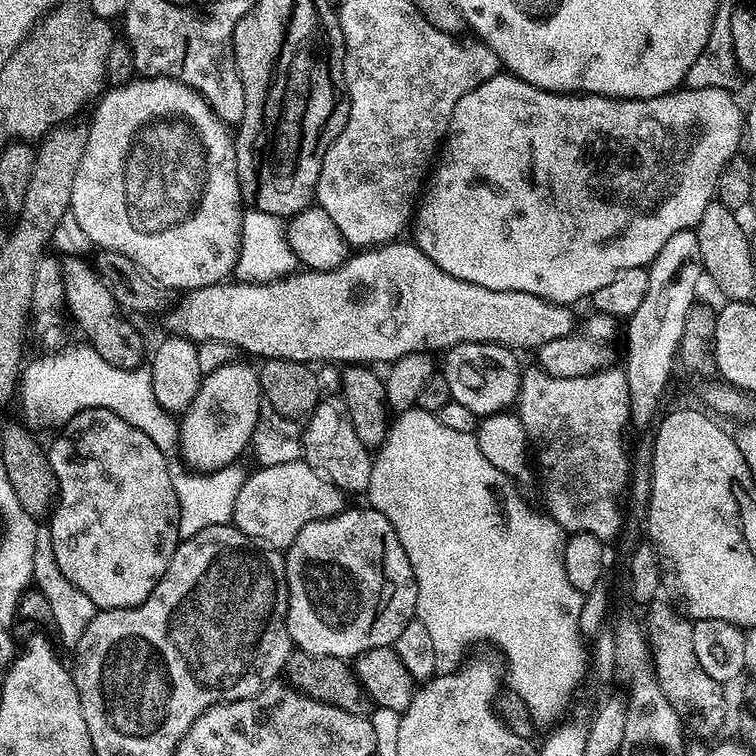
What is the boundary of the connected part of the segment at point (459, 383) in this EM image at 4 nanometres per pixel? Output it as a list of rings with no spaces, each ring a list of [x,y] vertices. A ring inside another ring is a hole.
[[[460,343],[446,353],[446,362],[442,364],[442,375],[447,378],[453,400],[469,407],[478,418],[491,416],[496,412],[509,409],[519,399],[521,364],[518,364],[517,353],[503,344]]]

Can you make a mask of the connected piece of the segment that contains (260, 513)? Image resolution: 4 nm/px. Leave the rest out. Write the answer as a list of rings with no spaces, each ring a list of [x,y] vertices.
[[[303,459],[292,462],[285,462],[282,465],[270,465],[268,467],[257,467],[257,472],[245,479],[244,485],[238,491],[234,500],[234,508],[231,523],[235,524],[238,530],[242,530],[251,540],[261,545],[286,550],[298,538],[298,530],[315,520],[325,520],[336,516],[344,511],[346,507],[346,493],[336,484],[333,484],[323,474],[316,472]]]

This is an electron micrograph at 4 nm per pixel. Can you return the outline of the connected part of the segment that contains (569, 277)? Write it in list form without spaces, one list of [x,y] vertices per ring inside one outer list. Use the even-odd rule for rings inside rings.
[[[497,74],[474,86],[474,90],[462,94],[454,106],[454,114],[448,123],[448,134],[442,141],[444,160],[435,161],[414,212],[414,243],[442,271],[449,272],[459,280],[486,286],[490,290],[525,292],[548,300],[551,304],[565,306],[573,306],[583,296],[584,299],[591,298],[601,286],[608,285],[614,274],[631,268],[647,268],[658,250],[662,250],[662,246],[666,246],[668,239],[678,234],[678,230],[695,229],[696,223],[702,218],[702,210],[706,210],[708,203],[716,196],[720,171],[742,148],[745,113],[742,104],[734,97],[736,96],[725,88],[694,89],[684,86],[658,98],[615,100],[609,96],[547,92],[538,86],[530,86],[530,82],[520,80],[517,76]]]

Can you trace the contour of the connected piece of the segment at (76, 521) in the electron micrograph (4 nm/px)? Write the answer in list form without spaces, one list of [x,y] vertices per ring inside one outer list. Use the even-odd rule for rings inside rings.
[[[105,408],[84,409],[59,429],[56,441],[47,445],[46,451],[50,458],[50,466],[54,466],[54,474],[58,478],[60,495],[58,503],[50,517],[50,527],[52,530],[52,541],[54,542],[54,558],[58,562],[58,568],[90,602],[94,602],[97,609],[107,610],[109,608],[136,608],[154,590],[154,586],[166,574],[170,566],[170,558],[176,552],[176,547],[180,545],[179,536],[179,504],[178,496],[175,494],[174,483],[171,482],[170,470],[168,469],[169,457],[165,456],[158,446],[142,430],[130,426],[130,422],[122,422],[118,414],[114,414]]]

